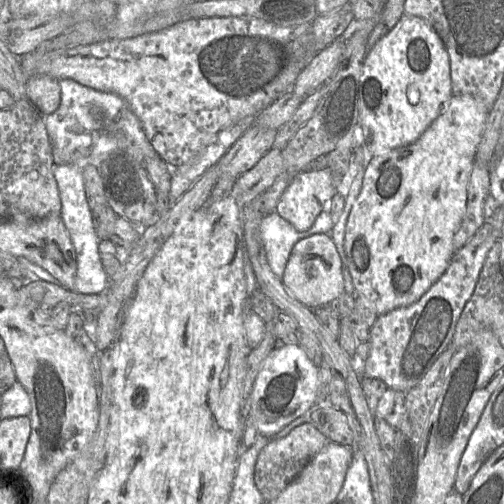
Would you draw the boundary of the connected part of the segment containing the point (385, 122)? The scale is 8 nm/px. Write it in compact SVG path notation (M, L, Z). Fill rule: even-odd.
M404 14L363 63L358 99L363 146L375 156L413 144L452 96L450 60L443 42L424 20Z

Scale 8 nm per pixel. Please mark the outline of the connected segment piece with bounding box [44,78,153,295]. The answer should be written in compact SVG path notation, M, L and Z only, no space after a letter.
M61 79L61 102L53 113L45 116L45 126L52 145L53 173L61 198L61 213L66 230L76 251L77 271L73 291L100 294L107 291L107 275L99 251L92 211L89 207L82 169L86 165L99 167L118 153L125 153L143 164L143 151L153 148L138 118L119 95L87 87L73 79Z

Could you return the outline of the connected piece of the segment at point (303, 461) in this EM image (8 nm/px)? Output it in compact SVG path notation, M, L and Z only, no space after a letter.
M310 422L297 426L283 438L270 440L260 451L254 472L255 484L265 502L276 499L328 442L327 437Z

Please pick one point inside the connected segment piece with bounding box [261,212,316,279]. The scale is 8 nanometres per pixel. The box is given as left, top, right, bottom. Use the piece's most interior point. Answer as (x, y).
(279, 237)

